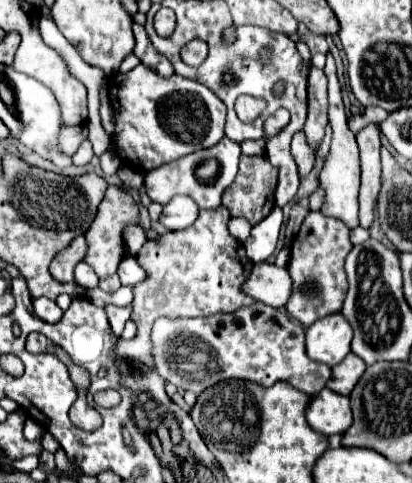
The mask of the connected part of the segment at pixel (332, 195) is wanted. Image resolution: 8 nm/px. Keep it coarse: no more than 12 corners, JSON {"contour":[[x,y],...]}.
{"contour":[[327,52],[329,158],[321,212],[359,226],[359,148],[347,126],[335,58]]}

